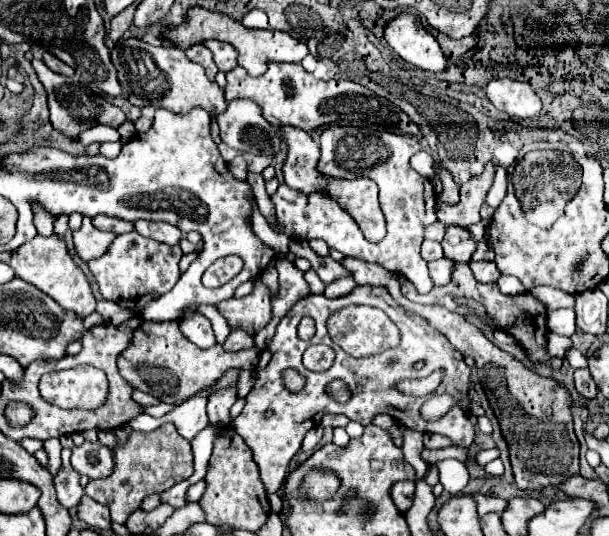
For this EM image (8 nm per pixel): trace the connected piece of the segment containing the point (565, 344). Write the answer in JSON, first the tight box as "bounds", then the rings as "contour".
{"bounds":[547,332,571,358],"contour":[[[547,332],[547,354],[549,356],[559,356],[563,358],[565,356],[565,350],[571,346],[571,338],[565,338],[565,336],[559,336],[555,332]]]}

